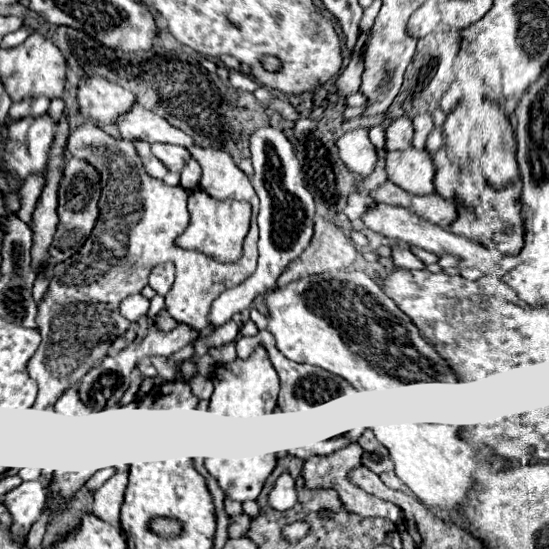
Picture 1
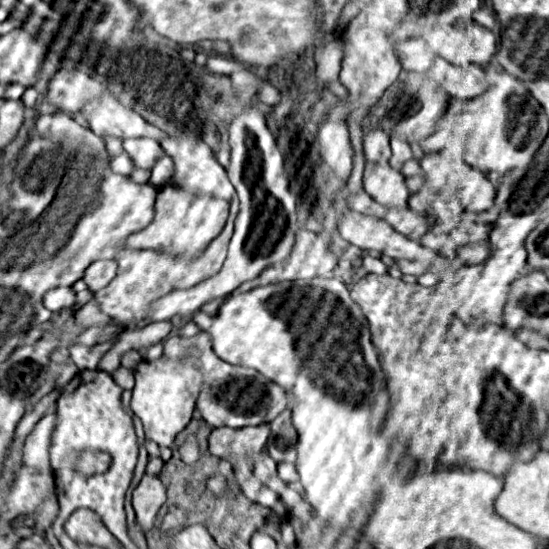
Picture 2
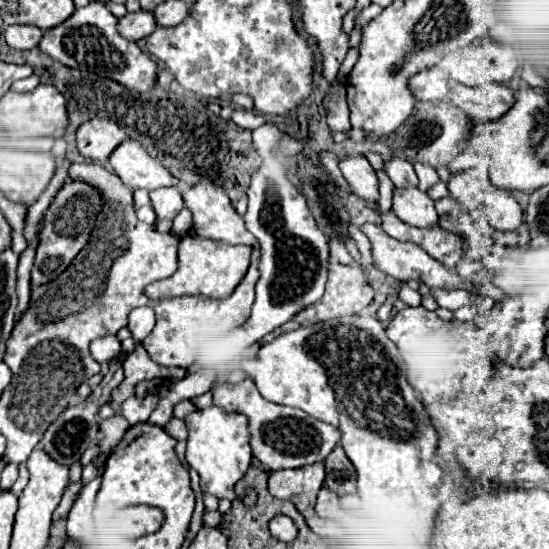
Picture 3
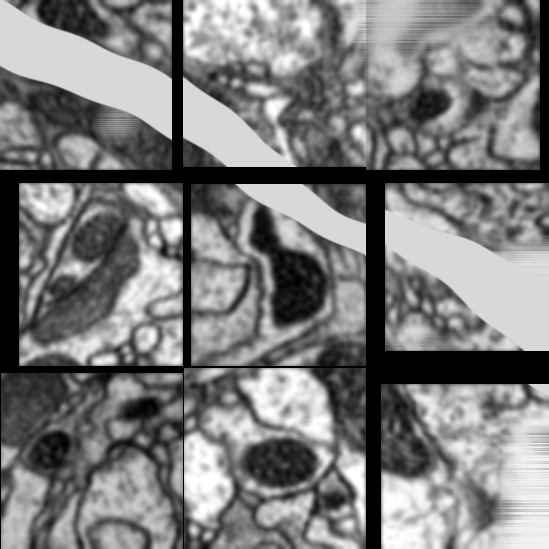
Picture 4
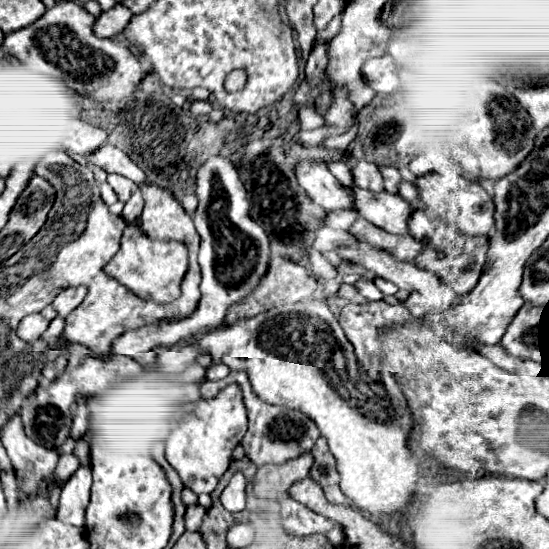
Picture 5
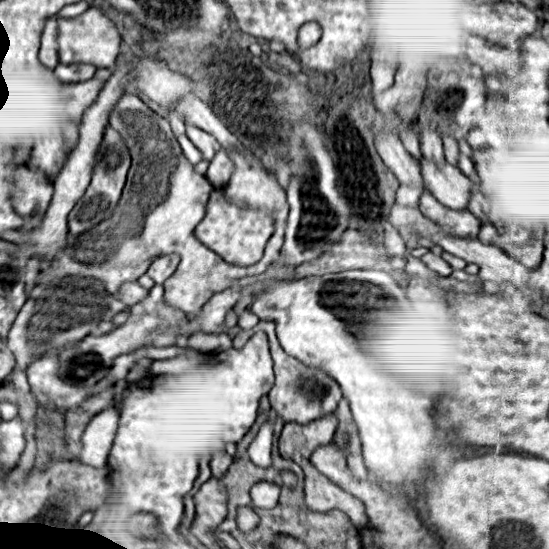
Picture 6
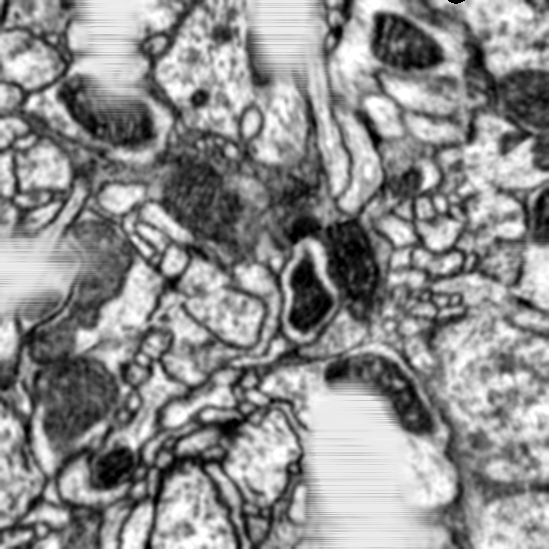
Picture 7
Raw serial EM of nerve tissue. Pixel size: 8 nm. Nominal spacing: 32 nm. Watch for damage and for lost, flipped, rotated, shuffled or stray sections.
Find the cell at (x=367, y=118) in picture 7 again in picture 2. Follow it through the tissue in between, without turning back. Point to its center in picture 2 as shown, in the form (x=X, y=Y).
(x=416, y=55)

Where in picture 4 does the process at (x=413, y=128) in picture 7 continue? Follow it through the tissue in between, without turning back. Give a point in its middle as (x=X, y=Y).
(x=494, y=84)

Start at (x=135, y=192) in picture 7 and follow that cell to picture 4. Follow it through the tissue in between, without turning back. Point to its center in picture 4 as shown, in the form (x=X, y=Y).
(x=75, y=150)

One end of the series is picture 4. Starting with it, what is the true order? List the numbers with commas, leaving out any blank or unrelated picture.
4, 3, 2, 1, 5, 6, 7

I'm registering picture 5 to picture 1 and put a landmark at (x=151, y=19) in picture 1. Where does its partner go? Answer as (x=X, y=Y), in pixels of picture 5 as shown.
(x=134, y=63)

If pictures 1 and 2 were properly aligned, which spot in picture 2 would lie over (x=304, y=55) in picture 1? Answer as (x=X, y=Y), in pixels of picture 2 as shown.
(x=282, y=23)

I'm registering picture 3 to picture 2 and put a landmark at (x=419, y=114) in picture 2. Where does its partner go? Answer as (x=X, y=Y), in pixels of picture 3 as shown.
(x=439, y=140)

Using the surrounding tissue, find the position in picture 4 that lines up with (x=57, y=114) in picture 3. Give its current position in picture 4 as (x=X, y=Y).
(x=33, y=127)

